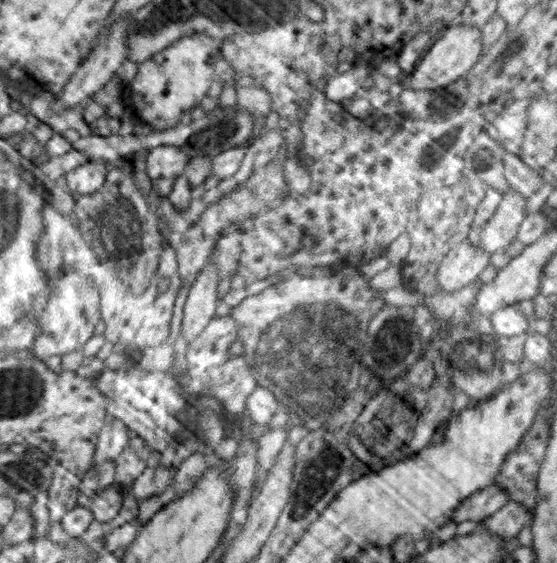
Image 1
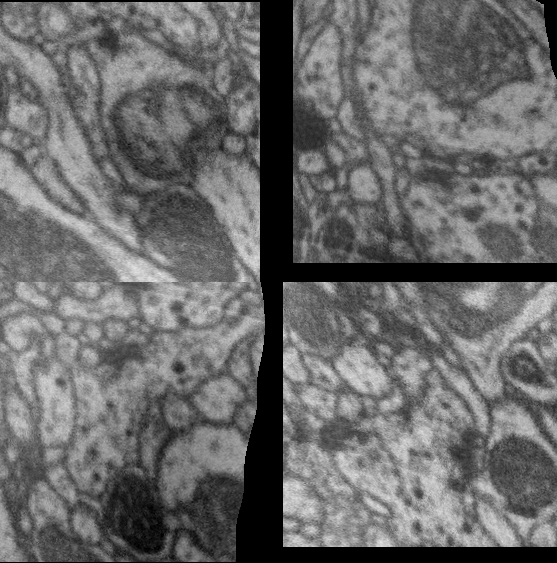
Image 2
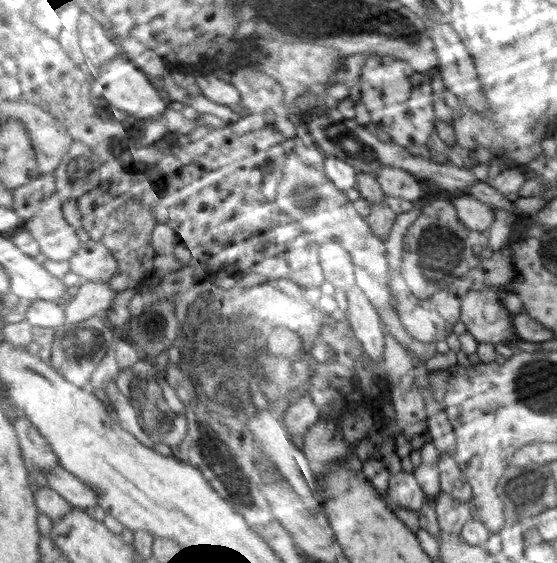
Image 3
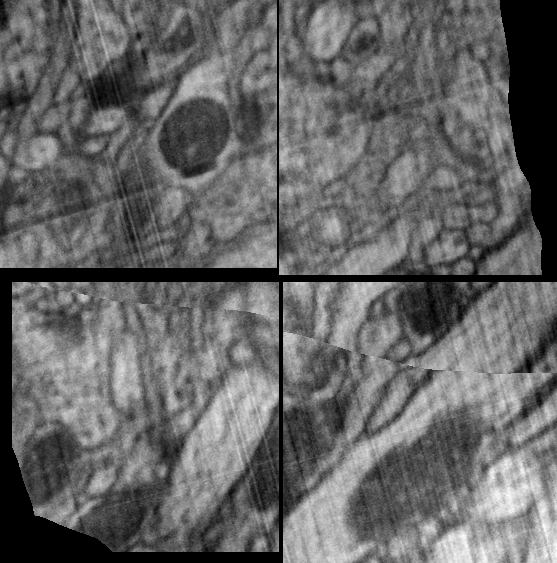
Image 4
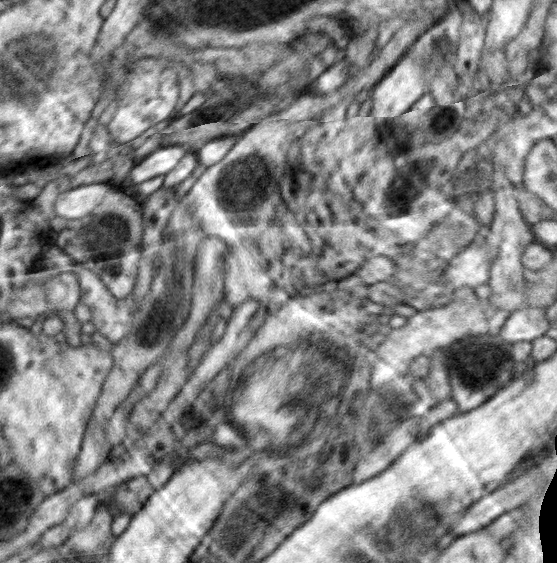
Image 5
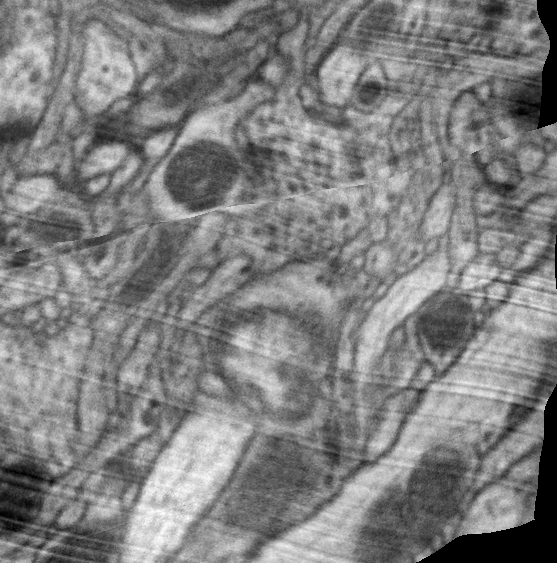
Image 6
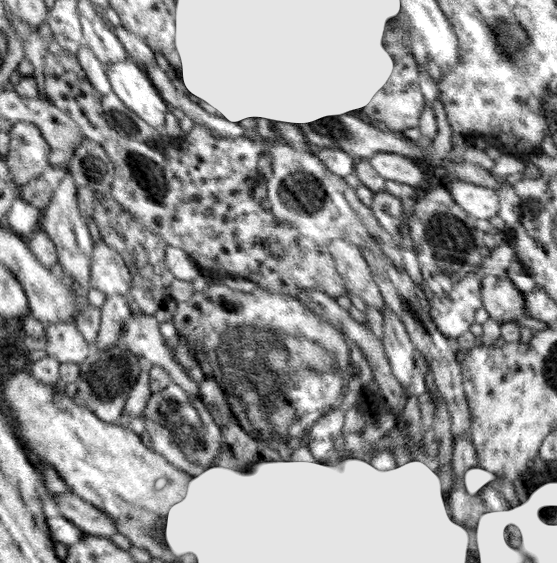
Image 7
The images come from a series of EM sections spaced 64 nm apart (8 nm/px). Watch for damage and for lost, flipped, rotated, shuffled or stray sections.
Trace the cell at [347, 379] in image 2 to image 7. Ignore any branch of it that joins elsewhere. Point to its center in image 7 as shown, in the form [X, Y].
[127, 81]

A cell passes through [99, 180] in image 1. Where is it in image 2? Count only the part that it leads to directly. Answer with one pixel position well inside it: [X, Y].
[362, 185]

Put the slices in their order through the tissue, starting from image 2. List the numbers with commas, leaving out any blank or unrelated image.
2, 4, 6, 5, 7, 3, 1

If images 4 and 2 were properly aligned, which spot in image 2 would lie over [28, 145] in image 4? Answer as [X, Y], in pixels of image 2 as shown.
[381, 177]

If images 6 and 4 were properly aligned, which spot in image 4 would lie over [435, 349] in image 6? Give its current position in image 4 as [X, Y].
[416, 327]

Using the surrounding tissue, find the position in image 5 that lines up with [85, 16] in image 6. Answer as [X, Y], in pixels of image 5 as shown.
[137, 56]

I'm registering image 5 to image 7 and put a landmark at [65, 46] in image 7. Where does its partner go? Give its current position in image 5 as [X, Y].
[470, 59]

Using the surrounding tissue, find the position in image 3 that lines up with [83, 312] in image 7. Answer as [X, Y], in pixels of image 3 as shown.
[59, 289]

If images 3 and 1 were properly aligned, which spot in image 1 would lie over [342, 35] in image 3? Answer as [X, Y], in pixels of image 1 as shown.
[231, 23]

